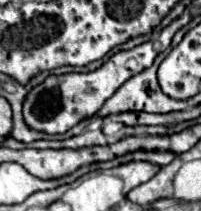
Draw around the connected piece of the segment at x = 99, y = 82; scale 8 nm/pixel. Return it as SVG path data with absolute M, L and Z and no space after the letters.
M144 43L134 47L132 51L118 51L114 53L100 69L90 71L90 73L70 73L70 75L52 75L48 77L48 87L52 87L52 95L56 95L56 103L52 105L52 111L34 111L34 101L40 105L40 93L32 89L32 93L28 95L26 103L24 103L24 119L32 129L56 135L56 133L66 133L68 129L72 129L74 125L78 125L82 119L94 117L100 107L106 103L106 99L110 99L130 77L138 75L140 71L144 71L144 67L150 67L152 61L156 59L158 51L154 43Z

